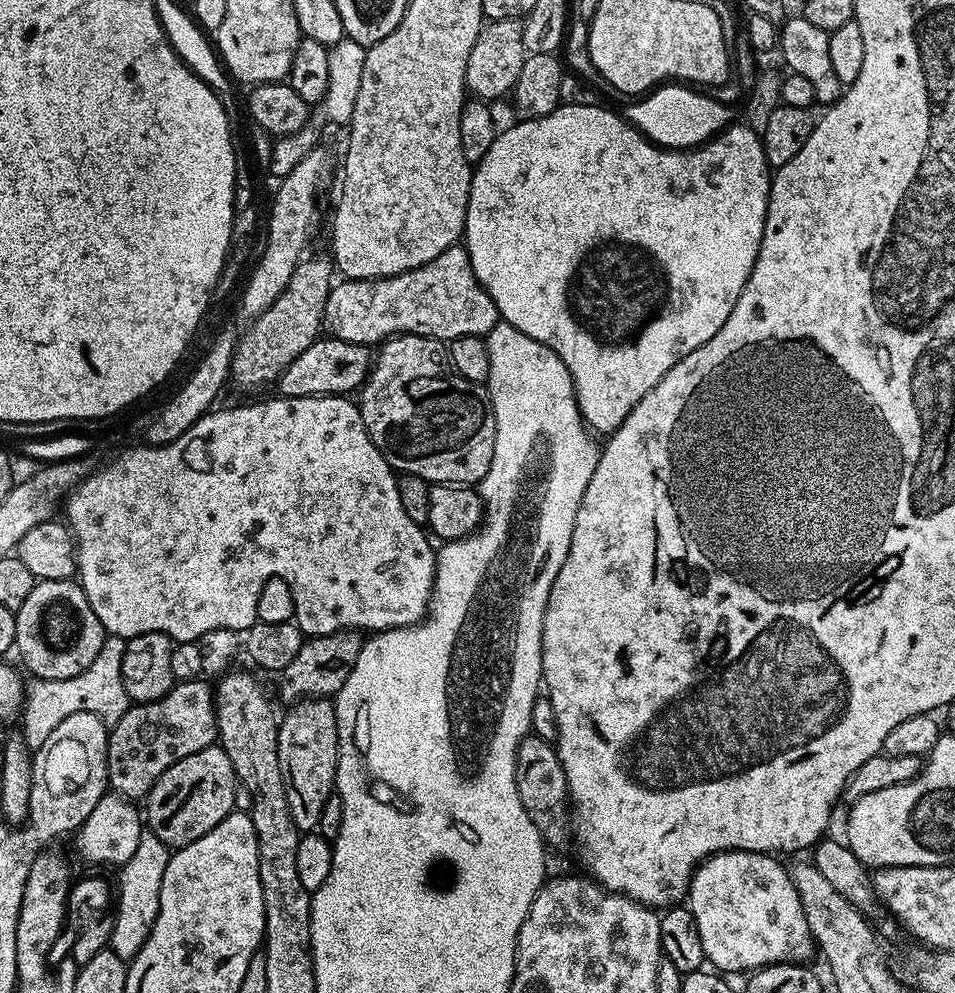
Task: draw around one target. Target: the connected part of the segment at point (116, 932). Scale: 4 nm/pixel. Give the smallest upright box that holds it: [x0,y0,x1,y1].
[110,834,169,962]

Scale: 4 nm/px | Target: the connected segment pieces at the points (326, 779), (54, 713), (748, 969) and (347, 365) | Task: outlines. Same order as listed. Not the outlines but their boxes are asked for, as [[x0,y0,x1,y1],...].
[[278,698,338,834],[22,636,130,749],[686,852,813,974],[276,336,374,397]]

